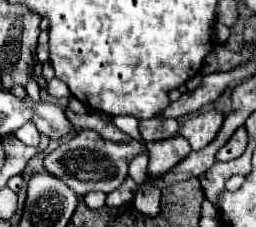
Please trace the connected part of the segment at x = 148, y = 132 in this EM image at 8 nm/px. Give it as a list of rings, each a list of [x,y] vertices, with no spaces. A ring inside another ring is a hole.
[[[148,119],[144,123],[140,123],[140,133],[144,137],[144,141],[162,141],[162,139],[170,139],[176,137],[178,133],[178,121],[156,121],[156,119]]]

